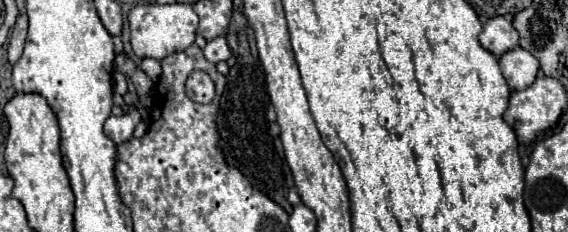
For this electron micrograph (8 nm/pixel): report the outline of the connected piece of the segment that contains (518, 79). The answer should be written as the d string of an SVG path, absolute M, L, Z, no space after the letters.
M514 47L512 51L500 57L500 69L510 89L526 89L538 75L538 59L522 47Z

